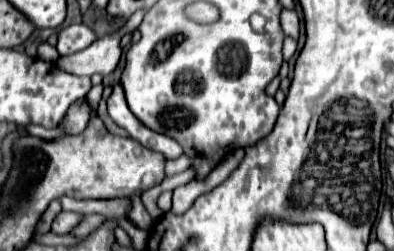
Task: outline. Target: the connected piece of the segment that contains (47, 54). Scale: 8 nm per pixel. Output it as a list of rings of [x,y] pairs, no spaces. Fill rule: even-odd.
[[[44,42],[38,47],[38,58],[47,62],[56,62],[59,54],[55,47],[52,47],[48,42]]]

